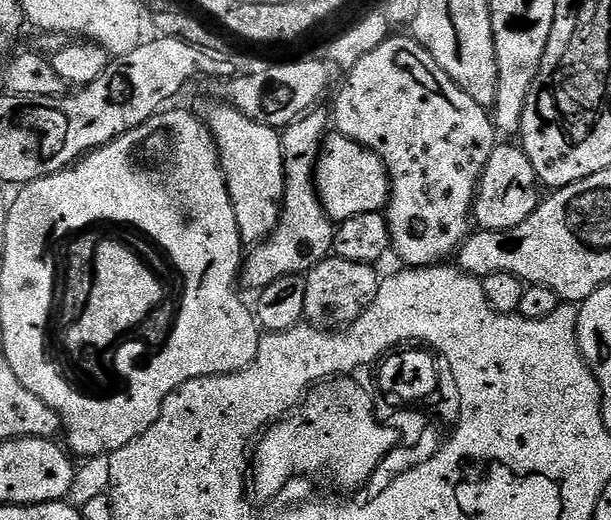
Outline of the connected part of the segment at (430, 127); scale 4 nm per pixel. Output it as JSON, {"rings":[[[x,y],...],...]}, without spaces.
{"rings":[[[391,35],[380,46],[376,46],[376,50],[368,50],[368,54],[364,54],[364,58],[360,58],[356,62],[356,66],[352,66],[345,73],[346,81],[343,82],[342,89],[339,90],[338,97],[334,100],[332,124],[333,127],[334,124],[338,127],[335,128],[337,135],[352,138],[362,148],[375,152],[384,162],[386,172],[390,176],[390,201],[386,203],[384,215],[388,222],[393,255],[398,255],[403,260],[403,265],[411,268],[428,268],[441,265],[445,261],[442,260],[445,256],[453,257],[466,241],[467,236],[471,235],[474,195],[478,192],[478,183],[482,177],[484,166],[488,166],[488,158],[496,147],[496,139],[494,140],[496,129],[491,113],[487,109],[481,108],[472,98],[468,98],[468,94],[464,94],[464,90],[460,90],[460,86],[456,86],[456,82],[452,82],[452,78],[448,78],[448,74],[444,74],[444,70],[440,70],[440,66],[432,58],[432,54],[428,54],[428,50],[420,47],[417,40],[409,35],[406,36]]]}

